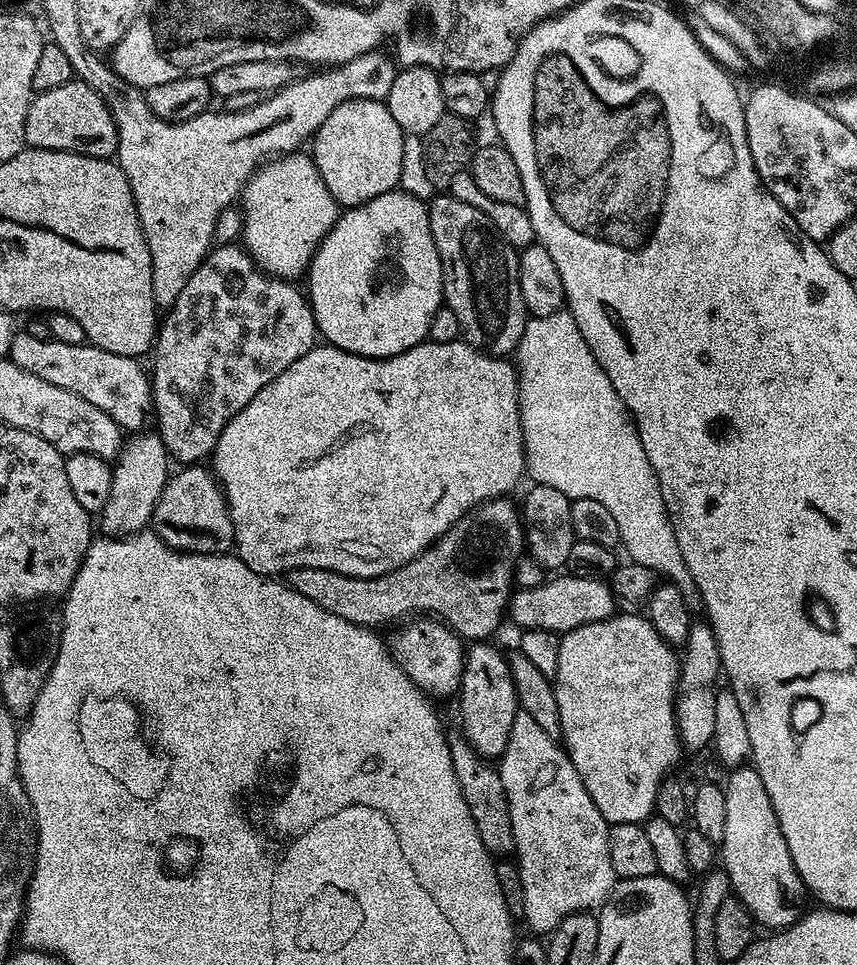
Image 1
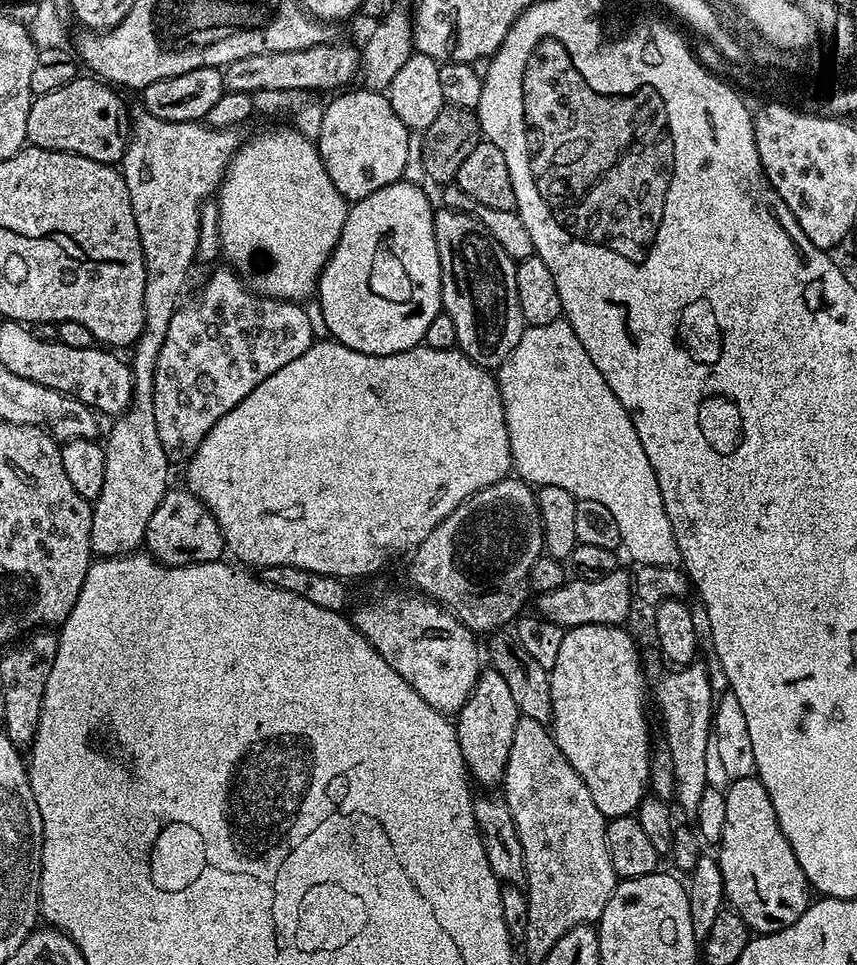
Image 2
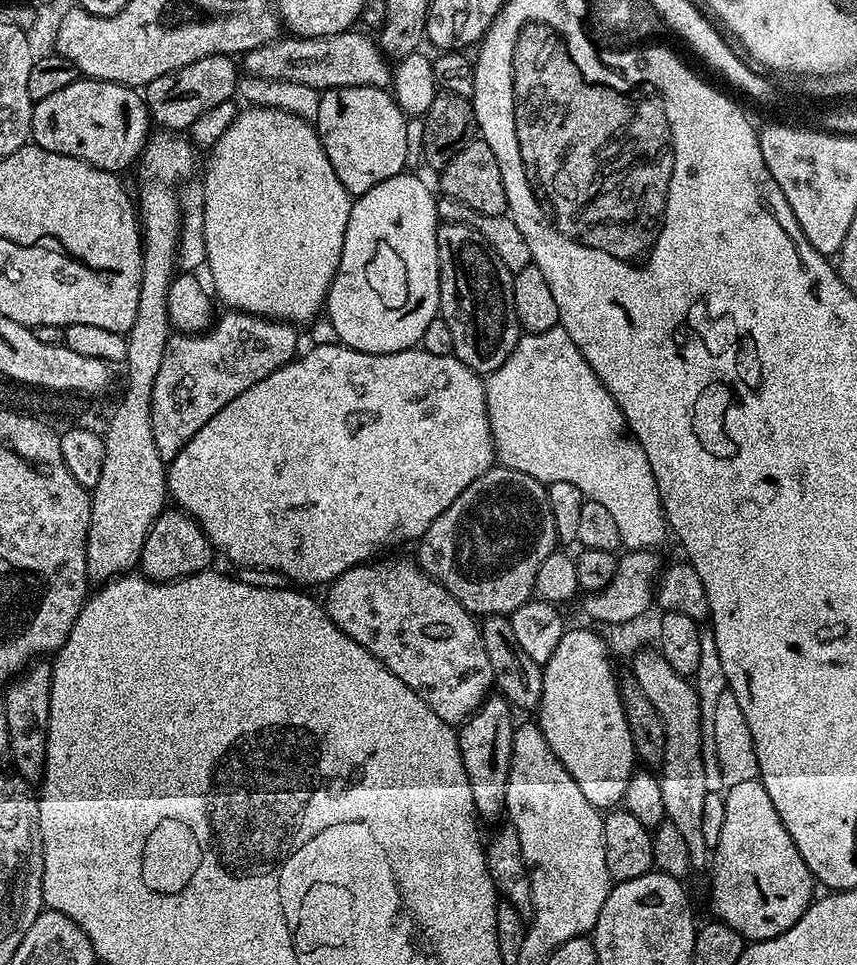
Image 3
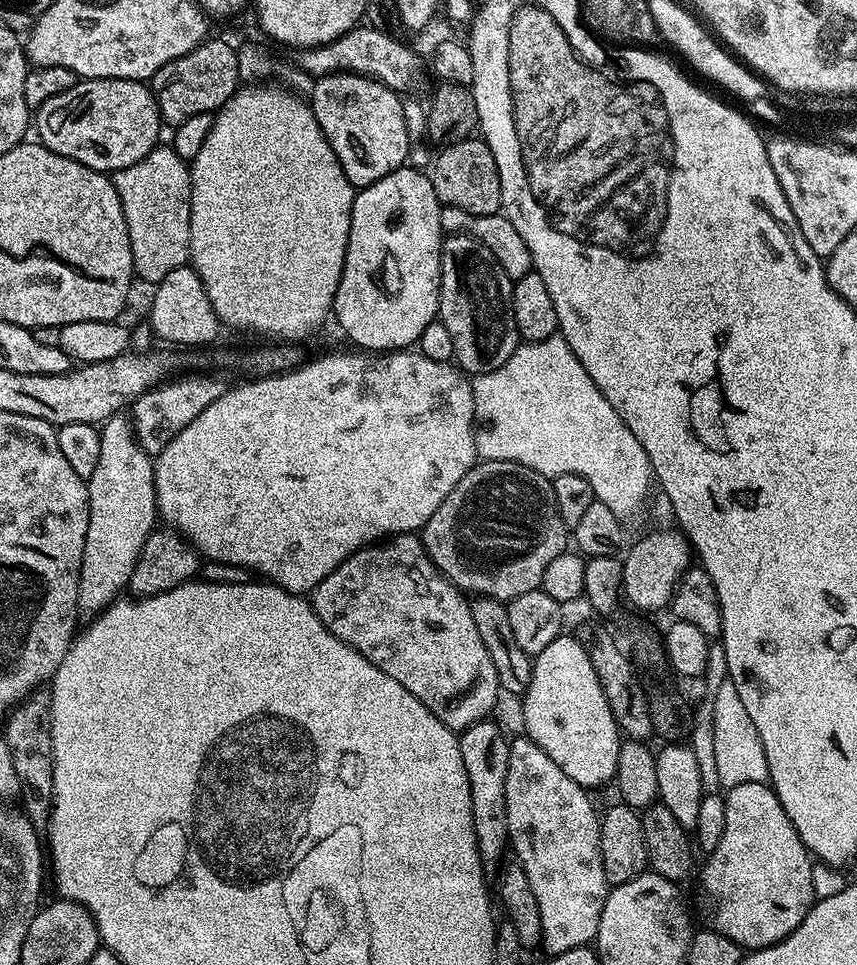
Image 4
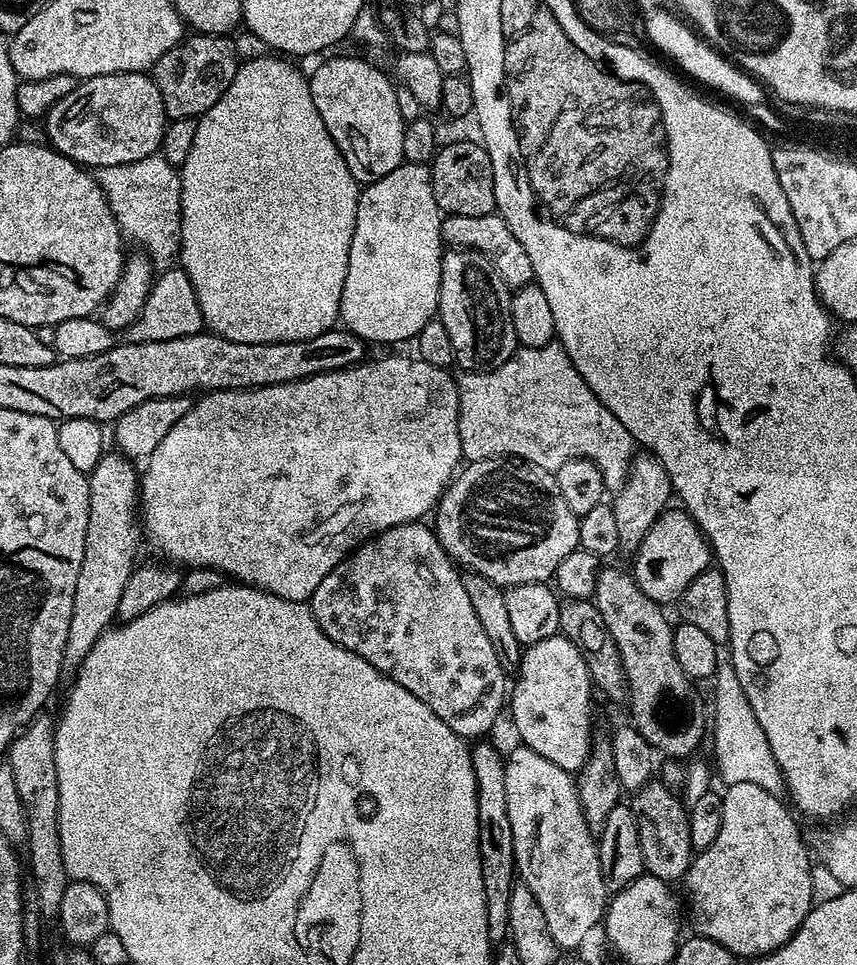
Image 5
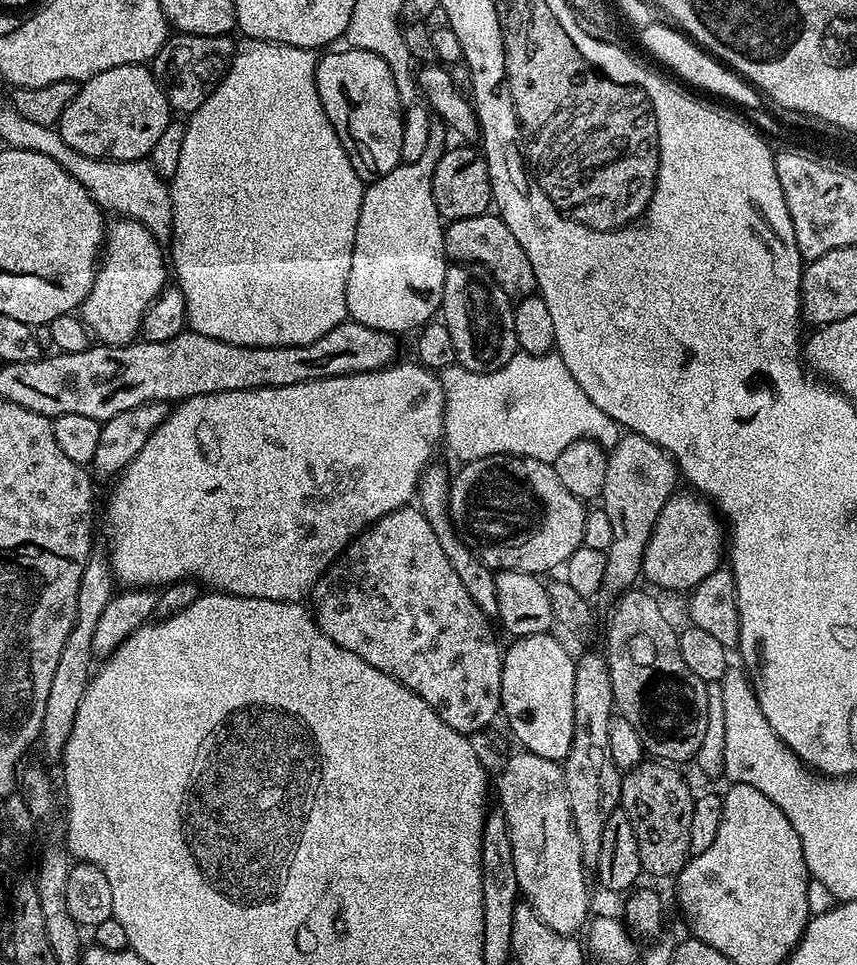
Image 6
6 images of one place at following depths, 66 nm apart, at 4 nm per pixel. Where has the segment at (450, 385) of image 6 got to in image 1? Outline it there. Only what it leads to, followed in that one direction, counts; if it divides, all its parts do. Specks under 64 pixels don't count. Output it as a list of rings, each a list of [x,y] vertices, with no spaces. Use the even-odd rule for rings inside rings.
[[[561,310],[554,314],[531,317],[522,330],[522,338],[514,353],[514,363],[520,382],[520,421],[524,435],[526,472],[538,484],[554,486],[562,490],[571,501],[578,498],[594,498],[602,502],[606,510],[618,521],[618,534],[622,548],[628,551],[627,559],[646,566],[657,577],[667,578],[682,594],[684,605],[693,614],[704,612],[702,594],[682,558],[678,538],[674,538],[674,526],[662,502],[662,490],[646,450],[642,450],[642,438],[628,407],[618,398],[618,390],[610,382],[606,370],[594,358],[578,322],[572,313]]]

